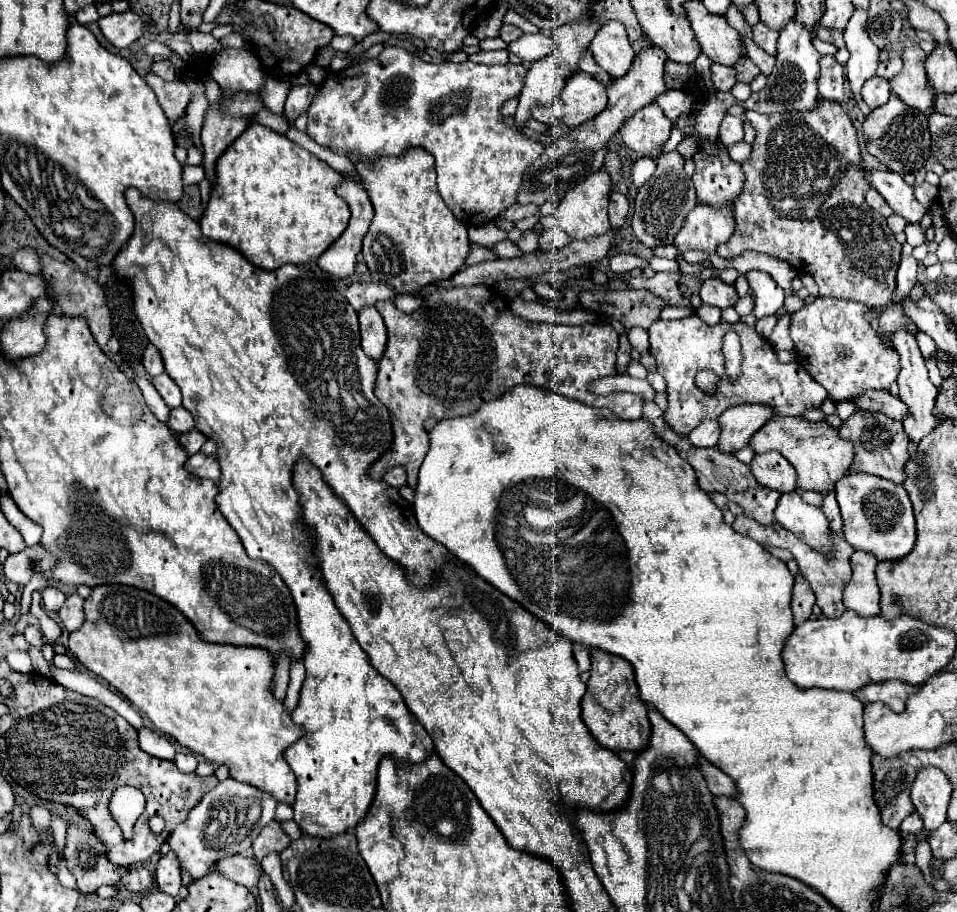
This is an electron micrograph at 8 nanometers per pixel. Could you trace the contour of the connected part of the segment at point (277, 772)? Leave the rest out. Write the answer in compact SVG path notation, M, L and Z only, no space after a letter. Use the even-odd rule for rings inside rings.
M101 585L85 599L85 623L69 635L69 651L73 651L89 671L125 695L149 717L157 731L169 735L195 755L205 757L205 761L225 765L231 779L253 785L279 803L293 805L295 775L283 753L299 741L303 729L293 725L291 713L283 701L273 695L275 657L269 649L205 641L195 625L161 597L127 585Z

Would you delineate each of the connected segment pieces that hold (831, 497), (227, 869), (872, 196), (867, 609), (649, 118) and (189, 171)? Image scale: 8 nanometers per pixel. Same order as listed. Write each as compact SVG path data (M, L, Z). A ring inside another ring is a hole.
M833 491L825 495L823 505L821 505L821 511L825 513L825 517L827 517L831 529L837 531L837 533L841 533L841 531L843 531L843 519L841 519L839 505L837 505L837 501L835 501L835 493L833 493Z
M233 855L233 857L223 857L219 859L211 871L221 873L223 877L241 883L245 887L255 889L257 881L259 881L259 865L255 865L255 861L251 857L243 857L243 855Z
M871 187L867 193L865 193L865 201L867 201L867 205L871 207L871 209L875 209L875 211L879 211L883 217L889 217L889 215L893 215L893 209L889 209L889 205L887 205L887 201Z
M853 553L853 577L843 589L843 605L859 615L879 613L879 587L875 581L875 561L867 553Z
M657 103L645 105L619 129L623 143L639 155L657 159L671 135L671 123Z
M185 165L183 168L182 181L184 186L198 184L205 179L203 167L201 165Z

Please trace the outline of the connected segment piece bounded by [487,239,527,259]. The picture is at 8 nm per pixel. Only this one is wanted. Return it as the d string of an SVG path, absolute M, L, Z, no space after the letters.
M505 239L505 241L501 241L501 243L495 243L495 245L489 245L487 249L491 249L499 259L513 259L513 257L523 257L523 255L527 255L527 253L523 253L513 241L509 241L509 239Z

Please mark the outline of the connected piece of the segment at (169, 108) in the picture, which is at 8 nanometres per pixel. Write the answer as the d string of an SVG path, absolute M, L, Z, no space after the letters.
M147 73L145 81L149 83L149 87L153 87L157 101L165 113L165 117L175 123L183 117L183 113L187 111L189 103L191 103L191 91L185 83L167 83L161 81L161 77L157 77L155 73Z

